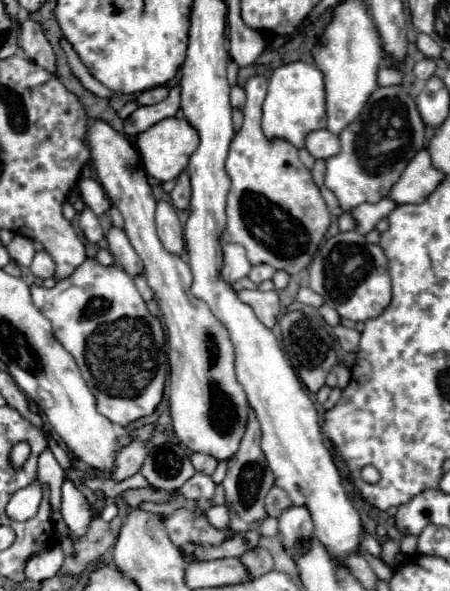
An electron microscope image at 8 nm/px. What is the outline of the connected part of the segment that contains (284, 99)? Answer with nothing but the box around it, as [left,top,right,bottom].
[262,61,326,147]

